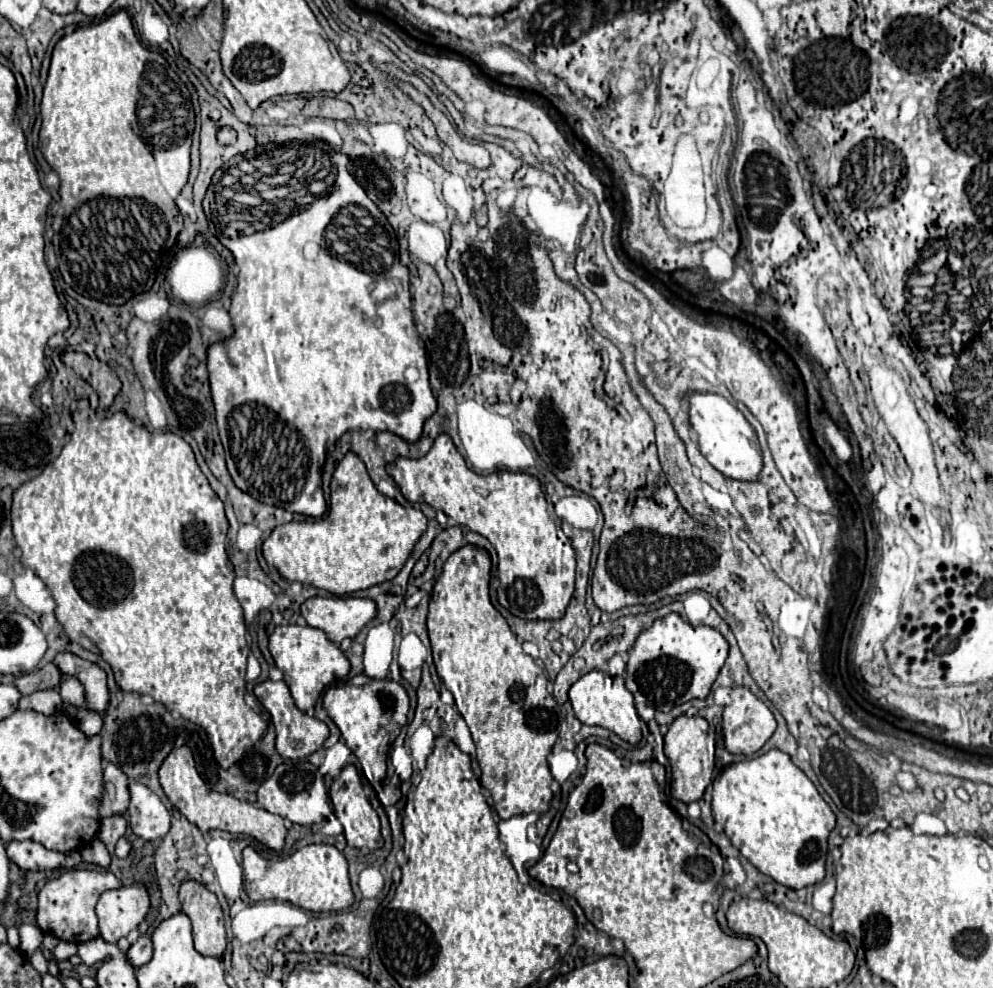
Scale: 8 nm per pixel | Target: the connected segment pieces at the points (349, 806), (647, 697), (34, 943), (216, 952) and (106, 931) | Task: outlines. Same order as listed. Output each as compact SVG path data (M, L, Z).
M347 765L341 771L341 775L333 781L333 785L329 789L329 797L331 797L331 803L333 803L335 815L345 829L347 845L358 850L363 849L363 847L367 847L368 850L383 847L383 837L381 837L381 831L379 831L379 817L377 817L375 809L371 807L369 799L365 797L361 776L353 765Z
M677 613L657 619L645 629L629 651L625 685L633 693L635 703L645 703L657 711L669 713L673 707L691 699L705 699L711 691L729 655L729 643L723 635L707 625L689 625Z
M22 924L18 929L20 936L19 949L25 955L31 955L37 947L41 947L45 934L39 927L31 924Z
M185 881L179 889L183 913L193 923L195 949L201 955L221 957L227 947L223 911L217 897L197 881Z
M143 883L121 885L119 889L109 889L101 893L97 901L97 917L99 917L99 931L101 937L109 943L115 943L119 937L125 937L129 931L137 929L139 923L145 919L149 911L149 893Z

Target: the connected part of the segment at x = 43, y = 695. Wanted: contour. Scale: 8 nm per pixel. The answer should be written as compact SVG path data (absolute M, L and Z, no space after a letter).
M57 689L35 691L31 695L21 697L21 701L19 701L19 709L33 709L33 711L41 711L45 715L59 711L61 705L63 705L63 701L61 701L61 695Z

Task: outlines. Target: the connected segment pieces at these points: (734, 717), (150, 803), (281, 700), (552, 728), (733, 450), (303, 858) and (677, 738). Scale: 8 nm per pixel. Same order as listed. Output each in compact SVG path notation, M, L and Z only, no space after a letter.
M735 687L731 689L731 705L723 709L723 737L725 737L725 749L733 755L753 755L757 753L767 739L775 733L777 723L769 707L757 699L747 687Z
M129 783L129 825L133 833L145 841L157 841L167 835L171 827L171 815L159 797L141 783Z
M267 679L263 683L257 683L253 691L255 691L257 699L263 703L263 707L271 713L275 733L277 733L277 751L279 751L281 757L285 757L285 759L301 759L301 757L307 757L307 755L311 755L311 753L315 753L317 749L323 747L325 739L329 737L327 725L323 721L315 719L315 717L309 717L307 713L303 713L303 711L299 711L295 707L295 701L293 701L285 681Z
M465 545L457 549L443 565L439 579L431 592L427 629L437 675L443 671L443 685L453 693L455 705L471 729L477 745L477 761L481 767L481 785L491 793L499 819L509 819L525 813L545 813L549 809L551 771L547 755L559 737L557 701L547 691L547 675L539 663L525 655L519 639L509 629L503 615L491 605L489 575L491 559L485 549Z
M689 391L687 393L687 405L689 405L689 423L691 431L697 435L697 445L703 453L703 457L725 477L731 479L755 479L761 471L763 459L757 443L757 435L753 427L747 423L743 413L735 409L725 397L717 393L701 393L701 391Z
M313 843L297 849L293 855L269 861L257 855L251 847L243 849L243 887L251 901L265 901L265 899L279 899L289 901L307 911L339 911L353 905L355 897L349 885L347 861L343 853L339 853L333 845Z
M681 715L671 723L671 727L665 735L665 755L671 763L670 793L675 799L679 799L683 803L691 803L691 801L699 801L703 797L705 787L713 779L715 754L716 734L703 717Z

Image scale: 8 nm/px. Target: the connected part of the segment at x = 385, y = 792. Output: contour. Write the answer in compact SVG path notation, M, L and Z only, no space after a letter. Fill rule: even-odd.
M394 774L382 791L377 793L378 799L384 807L394 805L399 800L396 793L401 786L401 780L398 775Z

